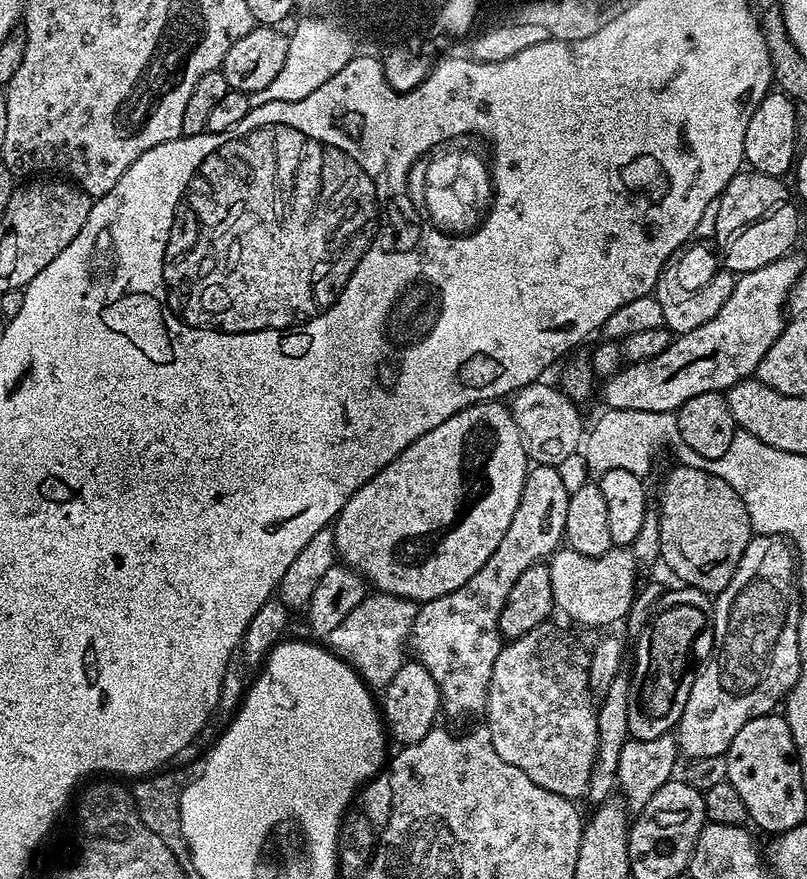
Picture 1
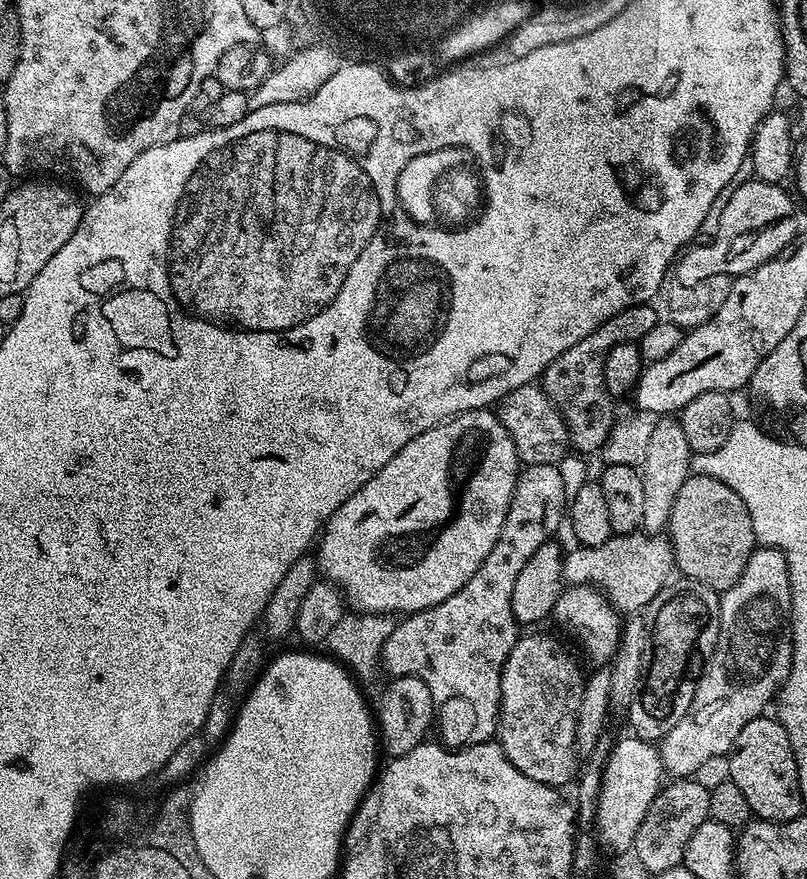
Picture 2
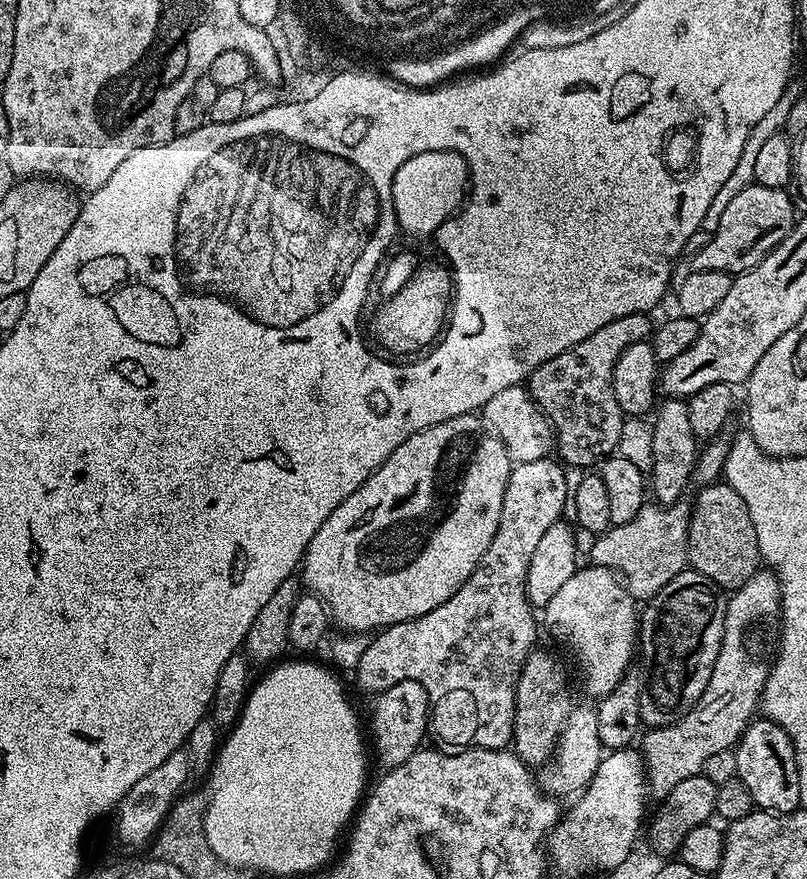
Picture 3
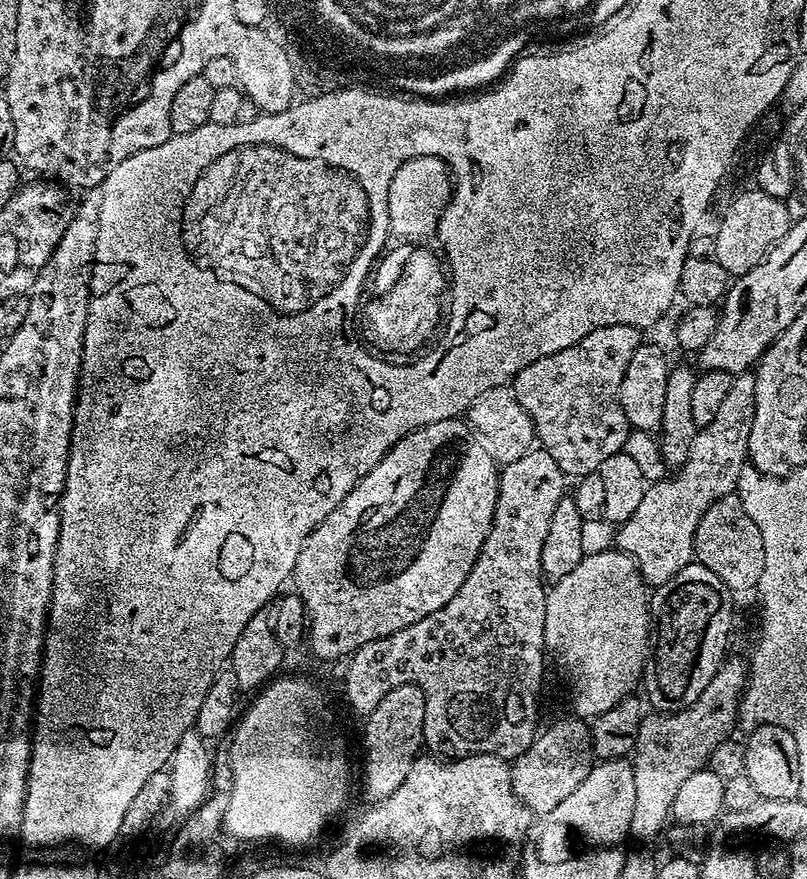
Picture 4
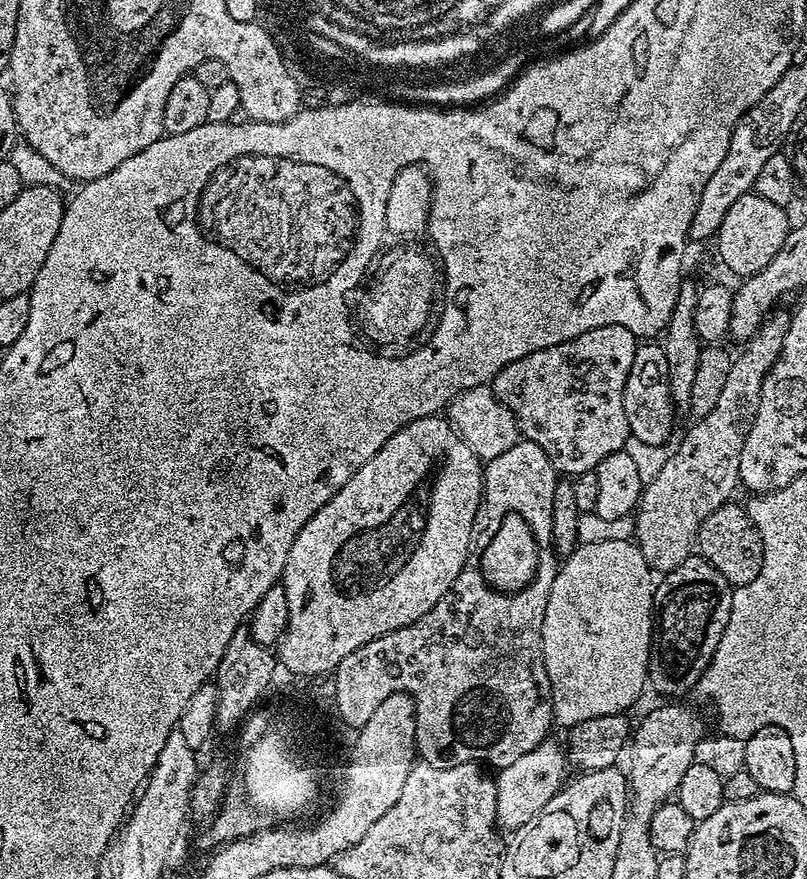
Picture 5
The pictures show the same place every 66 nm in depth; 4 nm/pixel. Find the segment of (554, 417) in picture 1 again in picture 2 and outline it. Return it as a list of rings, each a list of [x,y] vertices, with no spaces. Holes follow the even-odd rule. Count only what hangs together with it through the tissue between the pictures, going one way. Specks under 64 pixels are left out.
[[[539,383],[523,384],[518,386],[518,390],[510,390],[510,394],[498,401],[498,415],[510,438],[514,438],[521,465],[557,465],[564,456],[569,455],[568,427],[564,416],[554,406],[552,399],[544,393]]]

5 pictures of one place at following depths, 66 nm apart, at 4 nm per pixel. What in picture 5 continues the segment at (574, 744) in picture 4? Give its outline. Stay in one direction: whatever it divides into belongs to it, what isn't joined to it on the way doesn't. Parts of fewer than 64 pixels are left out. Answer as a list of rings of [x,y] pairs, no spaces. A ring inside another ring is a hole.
[[[543,740],[541,744],[534,746],[534,750],[530,750],[530,754],[522,754],[522,758],[517,758],[510,762],[510,766],[495,773],[496,823],[501,829],[515,830],[526,826],[526,822],[543,812],[546,802],[550,802],[550,798],[554,798],[554,794],[558,794],[564,787],[564,771],[569,771],[570,765],[561,745],[559,748],[554,740]]]

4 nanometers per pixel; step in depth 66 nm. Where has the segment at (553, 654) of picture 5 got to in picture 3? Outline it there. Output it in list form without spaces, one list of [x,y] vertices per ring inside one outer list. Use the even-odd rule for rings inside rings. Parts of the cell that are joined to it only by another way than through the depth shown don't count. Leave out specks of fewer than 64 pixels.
[[[587,567],[577,570],[570,582],[566,582],[558,594],[550,598],[548,605],[542,609],[542,624],[548,627],[549,634],[566,651],[573,654],[580,666],[587,692],[600,700],[618,684],[633,663],[638,648],[638,604],[611,568]]]

